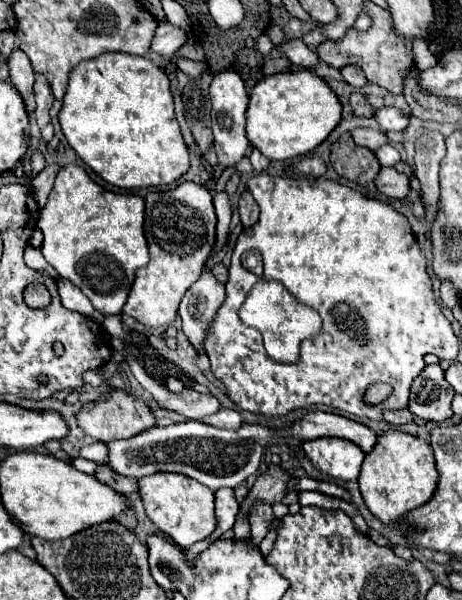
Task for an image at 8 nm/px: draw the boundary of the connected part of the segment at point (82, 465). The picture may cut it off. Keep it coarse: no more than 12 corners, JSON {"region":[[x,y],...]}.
{"region":[[83,457],[71,463],[77,471],[93,475],[97,469],[95,461]]}

